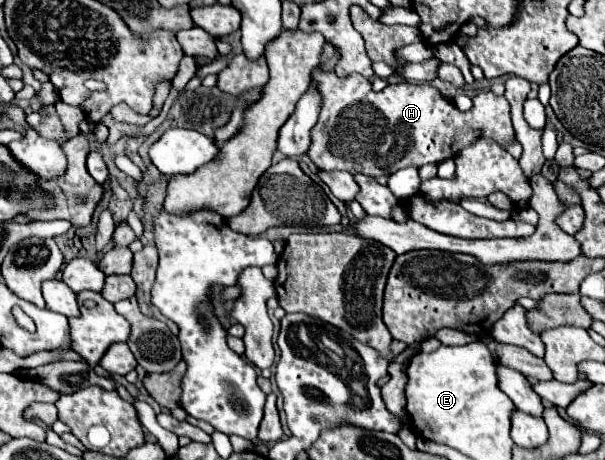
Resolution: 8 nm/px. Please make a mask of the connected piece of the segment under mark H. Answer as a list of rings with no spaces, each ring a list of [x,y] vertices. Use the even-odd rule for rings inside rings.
[[[315,72],[313,78],[319,82],[323,108],[307,154],[323,172],[345,170],[353,176],[365,174],[379,178],[407,166],[421,168],[455,158],[463,148],[485,136],[501,148],[515,142],[509,102],[493,92],[477,94],[473,108],[461,112],[431,84],[401,82],[373,92],[371,82],[361,74],[339,78],[335,72]]]

